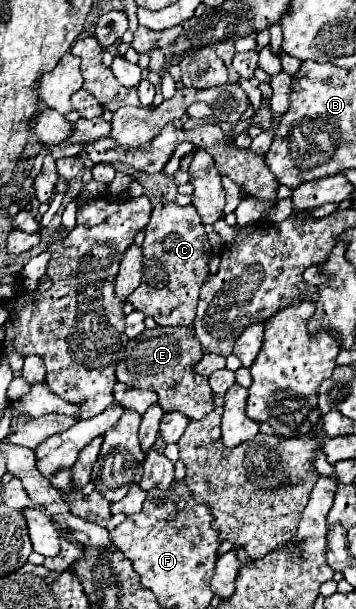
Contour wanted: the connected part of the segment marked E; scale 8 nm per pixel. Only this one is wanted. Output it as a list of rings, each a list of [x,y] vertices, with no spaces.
[[[167,327],[145,329],[139,337],[129,339],[125,363],[117,365],[117,381],[135,389],[153,389],[159,395],[159,405],[163,411],[179,411],[189,419],[203,419],[215,409],[215,403],[209,377],[193,371],[201,357],[203,347],[195,341],[195,337],[181,337],[179,329]]]

